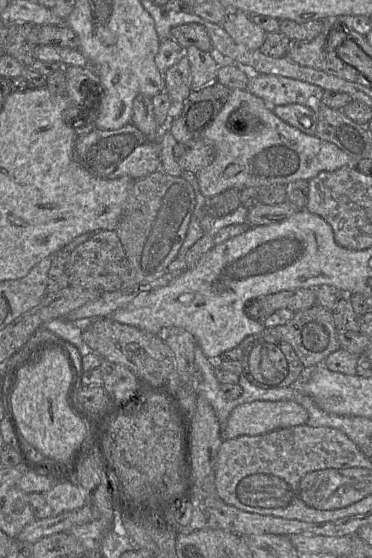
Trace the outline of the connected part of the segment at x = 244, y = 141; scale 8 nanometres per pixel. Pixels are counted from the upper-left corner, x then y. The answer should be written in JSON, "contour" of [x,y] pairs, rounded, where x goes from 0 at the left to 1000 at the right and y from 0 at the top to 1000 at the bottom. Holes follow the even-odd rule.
{"contour":[[[661,159],[618,163],[608,185],[548,235],[543,251],[575,265],[570,292],[527,312],[538,344],[554,355],[618,337],[648,341],[667,335],[766,333],[796,323],[831,324],[860,308],[892,308],[952,296],[944,283],[903,260],[817,240],[766,220],[734,203],[726,188]],[[637,219],[648,226],[640,235],[629,229]]]}

